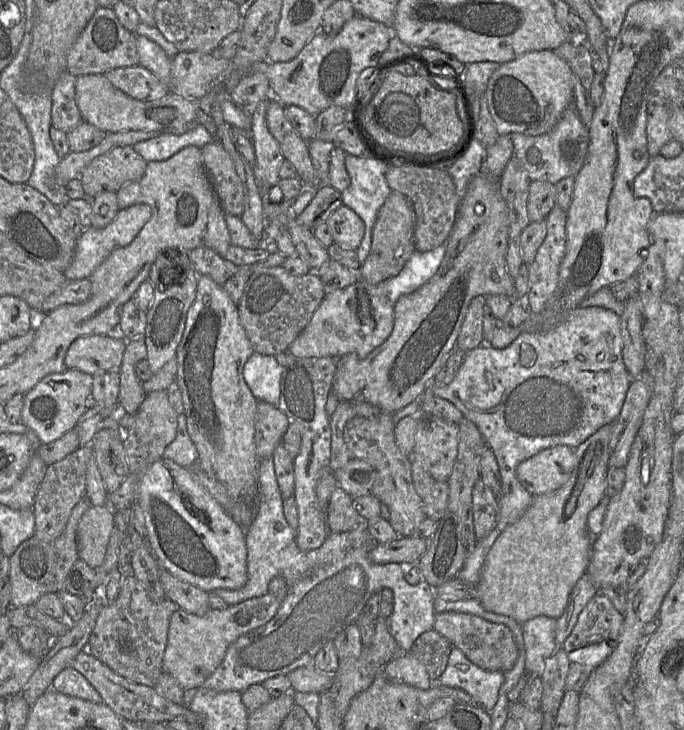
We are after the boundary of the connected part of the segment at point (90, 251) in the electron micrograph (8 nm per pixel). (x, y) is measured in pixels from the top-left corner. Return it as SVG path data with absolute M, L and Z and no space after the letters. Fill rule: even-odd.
M136 204L119 210L113 220L104 228L88 227L77 239L73 260L63 272L67 281L89 278L103 260L116 248L132 242L142 227L151 218L151 209L146 204Z

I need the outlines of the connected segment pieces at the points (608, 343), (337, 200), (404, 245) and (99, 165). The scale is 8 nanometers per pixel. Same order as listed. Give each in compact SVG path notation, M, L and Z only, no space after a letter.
M598 306L585 308L578 307L566 313L563 316L563 319L554 328L540 333L522 333L504 349L495 349L484 343L483 345L466 352L462 365L454 379L448 385L432 390L434 395L450 401L463 414L464 418L476 424L483 436L485 444L488 445L495 454L502 480L502 490L498 498L499 519L498 526L496 527L500 532L519 519L529 508L534 498L516 476L516 468L522 461L545 449L558 445L565 445L575 450L602 426L614 423L619 417L632 381L623 362L622 351L623 339L621 334L620 316L612 310Z
M321 184L315 190L312 201L295 220L300 226L312 230L326 222L341 204L341 193L328 184Z
M391 191L378 211L372 231L372 244L369 255L358 270L359 281L377 286L381 282L399 274L415 251L415 223L415 212L410 201L402 193Z
M131 146L115 147L94 158L82 171L80 180L86 198L102 191L117 192L122 186L139 180L147 162Z

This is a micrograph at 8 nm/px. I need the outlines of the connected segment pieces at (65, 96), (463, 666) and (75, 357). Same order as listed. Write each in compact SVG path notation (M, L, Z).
M67 71L58 78L52 93L52 126L68 133L82 121L82 115L75 99L75 76Z
M457 647L452 648L440 685L458 687L469 693L473 702L491 712L504 682L501 671L483 670L472 663Z
M119 334L78 337L69 346L64 364L67 370L77 369L91 376L119 370L126 343Z

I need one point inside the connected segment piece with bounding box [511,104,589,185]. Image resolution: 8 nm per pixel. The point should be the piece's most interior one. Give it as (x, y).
(561, 152)

